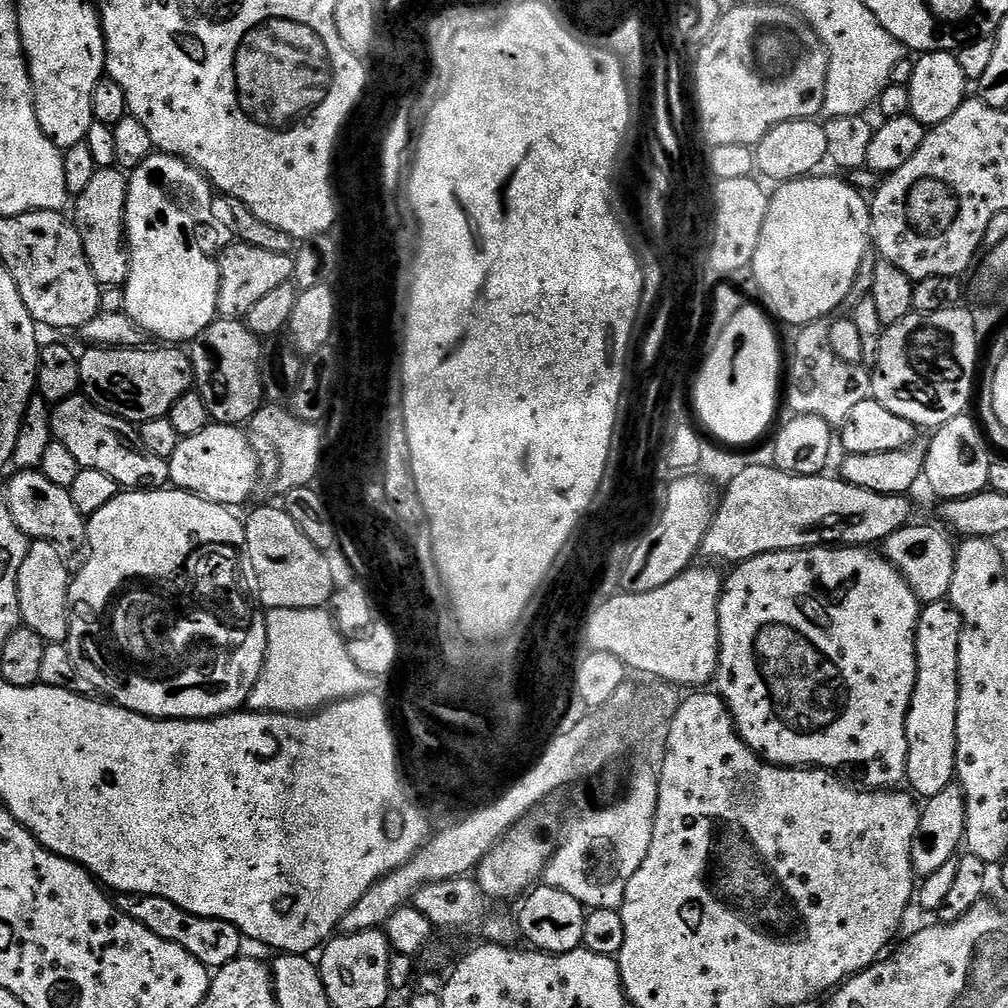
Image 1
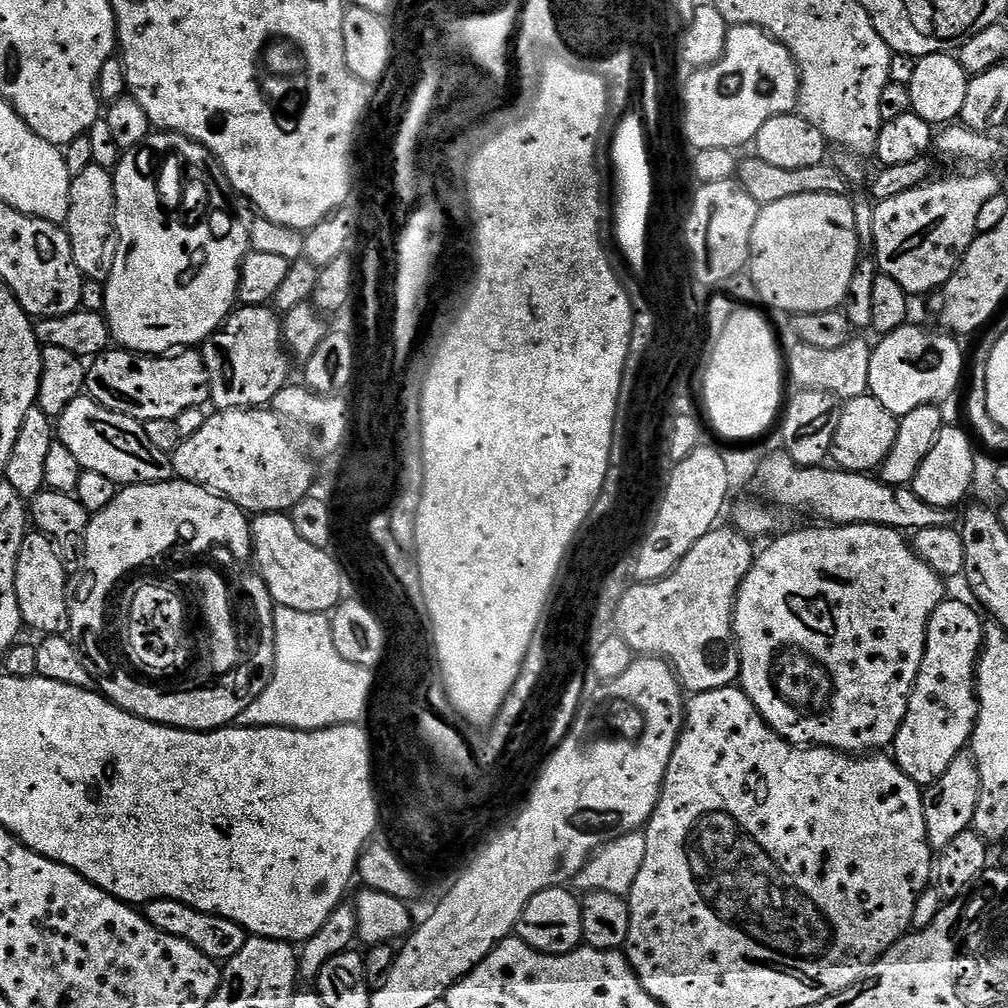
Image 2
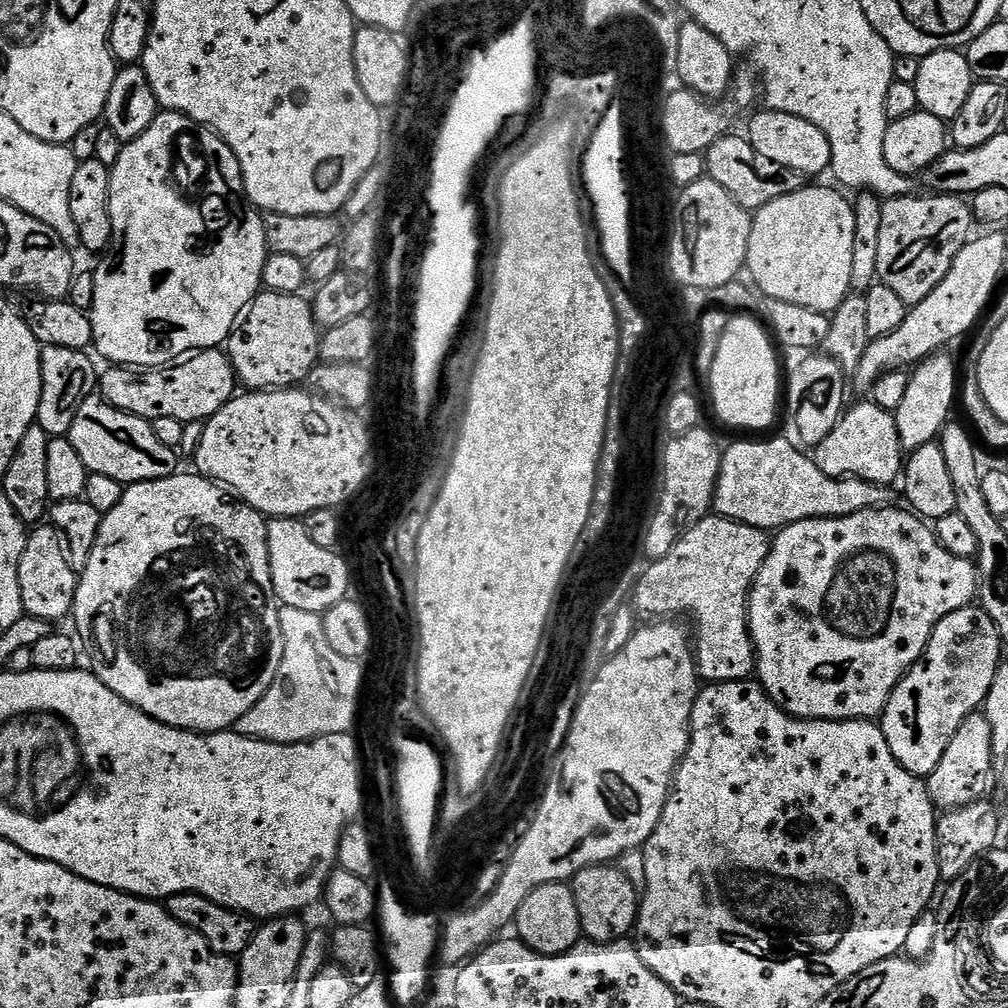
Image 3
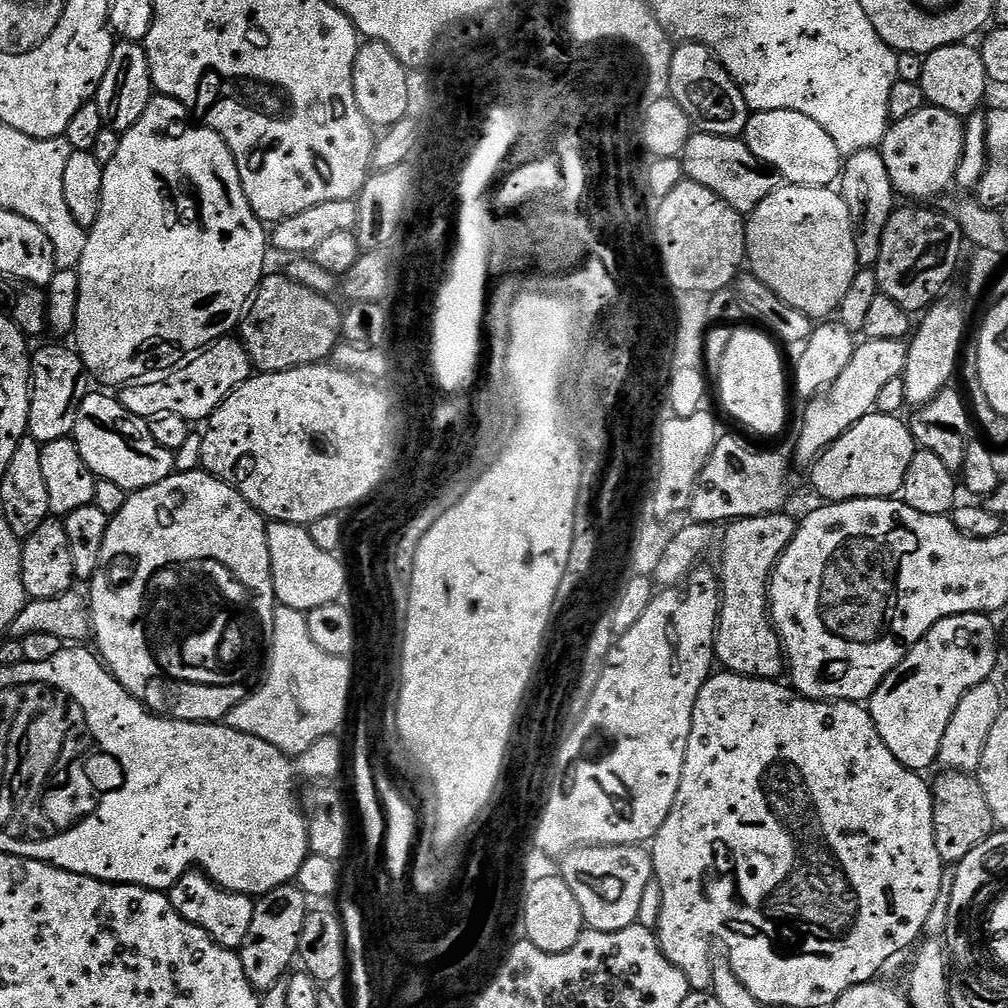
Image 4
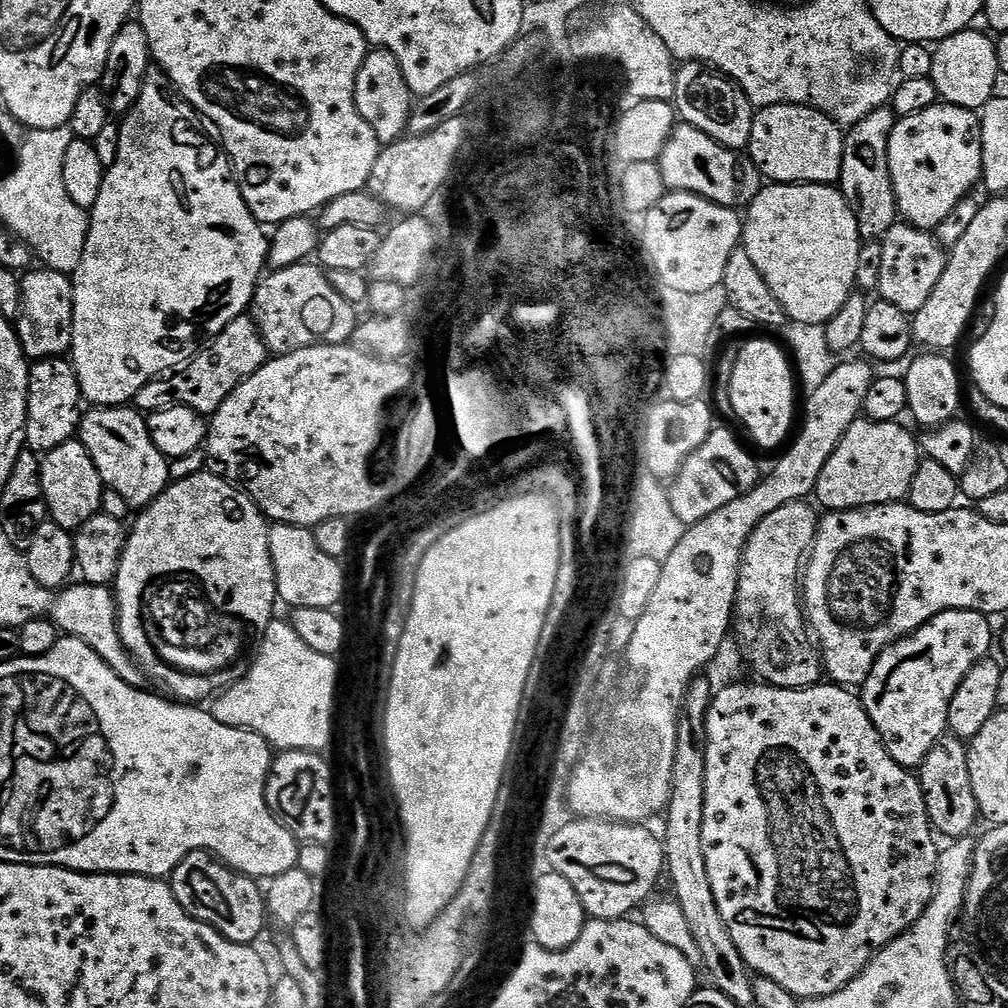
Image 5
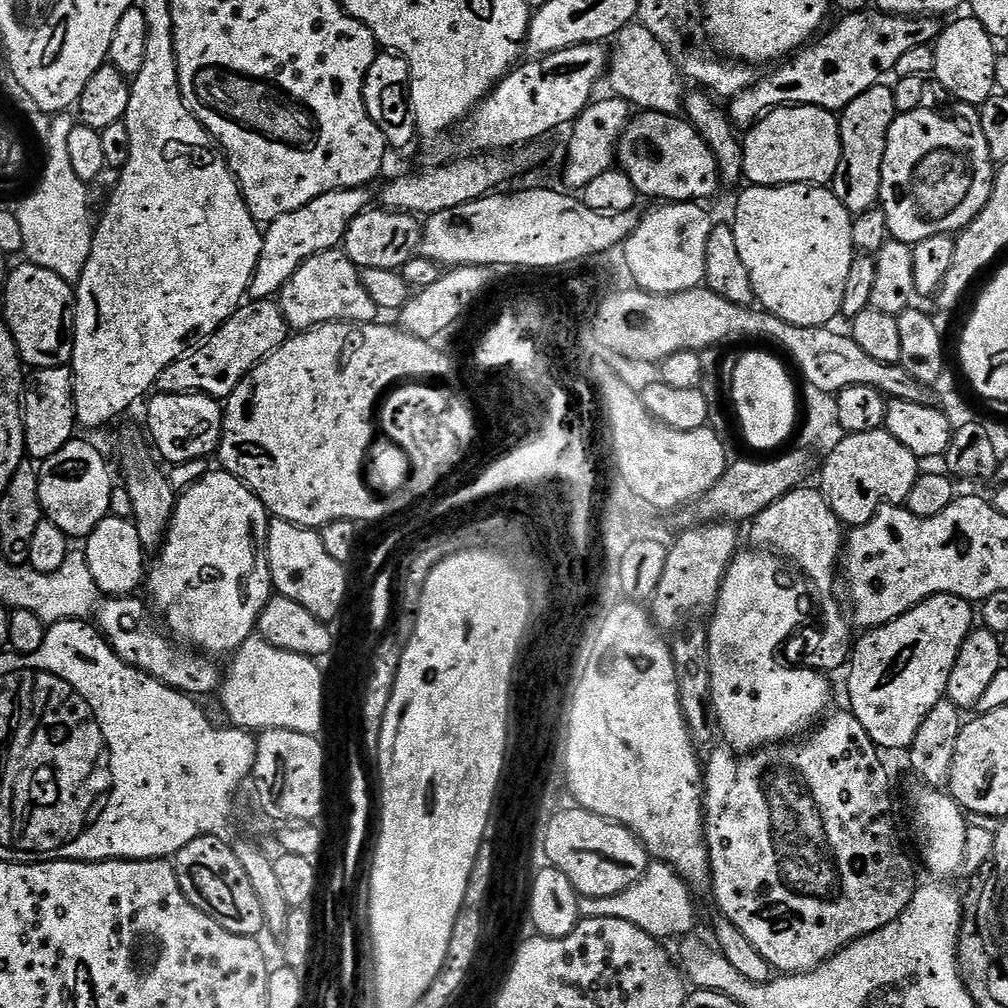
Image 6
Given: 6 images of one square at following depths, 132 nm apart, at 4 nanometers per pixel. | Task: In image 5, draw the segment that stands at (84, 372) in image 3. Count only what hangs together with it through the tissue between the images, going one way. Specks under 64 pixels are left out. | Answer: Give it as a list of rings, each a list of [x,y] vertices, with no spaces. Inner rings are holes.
[[[64,358],[35,361],[28,369],[28,417],[24,431],[27,451],[43,454],[62,446],[79,433],[82,397],[76,371]]]

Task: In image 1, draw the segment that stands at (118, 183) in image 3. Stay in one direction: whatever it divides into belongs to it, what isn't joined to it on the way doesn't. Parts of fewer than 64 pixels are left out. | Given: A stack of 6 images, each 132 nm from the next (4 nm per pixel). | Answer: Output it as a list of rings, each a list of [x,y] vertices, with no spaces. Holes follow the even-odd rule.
[[[153,154],[146,157],[145,162],[141,162],[144,168],[138,165],[137,168],[131,169],[128,176],[128,193],[126,194],[126,222],[124,230],[126,233],[126,243],[128,246],[128,281],[122,287],[124,290],[124,310],[126,315],[136,323],[149,337],[158,339],[160,342],[167,342],[172,346],[184,346],[195,340],[198,334],[202,334],[206,330],[206,326],[210,326],[213,320],[218,316],[218,286],[220,285],[220,266],[218,260],[204,260],[204,256],[196,256],[196,260],[192,260],[192,256],[184,256],[184,240],[188,240],[188,236],[192,236],[192,232],[188,232],[188,228],[192,228],[192,224],[200,224],[200,220],[204,220],[204,224],[208,224],[208,232],[204,232],[204,244],[212,244],[212,240],[220,240],[220,232],[212,232],[212,216],[208,216],[208,194],[213,191],[211,184],[205,180],[201,172],[197,172],[192,165],[184,160],[179,160],[176,156],[166,156],[163,154]]]

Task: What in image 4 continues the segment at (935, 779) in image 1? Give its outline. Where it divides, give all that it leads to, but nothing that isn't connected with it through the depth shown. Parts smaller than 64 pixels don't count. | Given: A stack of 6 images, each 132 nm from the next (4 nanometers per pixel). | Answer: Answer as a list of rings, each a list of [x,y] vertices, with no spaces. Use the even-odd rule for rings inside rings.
[[[982,612],[958,614],[950,618],[942,618],[942,622],[934,625],[917,644],[886,674],[886,678],[874,690],[872,699],[866,707],[872,716],[878,734],[882,734],[882,742],[911,772],[927,773],[927,768],[940,759],[942,734],[946,734],[946,726],[950,726],[950,718],[954,718],[954,710],[958,702],[974,686],[987,684],[993,679],[992,671],[1000,660],[1000,640],[996,637],[996,624],[991,615]]]

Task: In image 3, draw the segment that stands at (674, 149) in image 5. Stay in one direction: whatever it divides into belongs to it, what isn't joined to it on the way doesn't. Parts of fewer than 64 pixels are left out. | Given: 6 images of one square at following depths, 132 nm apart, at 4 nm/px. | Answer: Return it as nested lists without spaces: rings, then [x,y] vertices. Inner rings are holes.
[[[725,134],[709,146],[706,153],[707,179],[718,182],[734,202],[743,208],[755,210],[774,202],[774,198],[782,198],[791,192],[809,187],[809,177],[798,170],[784,168],[778,162],[770,162],[770,158],[762,158],[758,150],[743,136]]]

